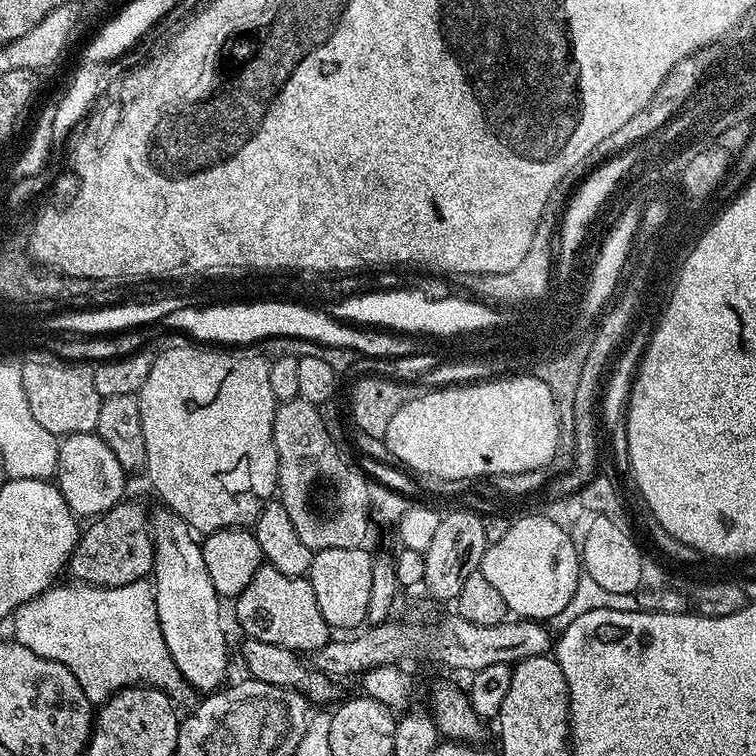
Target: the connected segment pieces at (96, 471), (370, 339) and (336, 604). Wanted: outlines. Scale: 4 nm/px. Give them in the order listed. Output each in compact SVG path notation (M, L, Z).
M83 432L63 437L57 450L57 468L55 483L60 489L62 498L66 498L66 506L78 518L97 518L108 512L116 504L125 499L124 479L126 473L118 458L114 458L114 450L95 432Z
M215 303L200 306L190 306L172 312L162 321L163 325L174 330L184 332L185 337L202 344L215 344L218 346L250 346L266 338L296 338L308 340L332 348L344 348L354 350L357 355L363 357L392 358L394 340L386 336L378 336L378 333L354 332L341 328L339 323L330 322L326 316L286 306L286 304L261 304L258 306L234 306L234 308L218 308Z
M342 546L338 550L322 550L312 557L306 579L314 590L314 598L318 598L318 610L322 610L322 618L326 618L329 629L356 630L368 619L366 605L370 602L370 586L374 582L374 556L366 549Z

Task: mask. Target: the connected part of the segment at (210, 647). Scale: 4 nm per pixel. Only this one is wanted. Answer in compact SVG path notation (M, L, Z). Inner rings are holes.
M160 506L156 513L151 513L150 527L153 542L151 575L156 576L156 613L162 638L166 642L166 650L170 650L170 658L174 658L174 666L180 671L180 677L187 687L189 684L190 687L197 688L200 694L211 694L229 679L228 640L224 637L224 620L220 617L222 597L216 592L214 583L207 573L201 541L181 516L174 514L167 506Z

